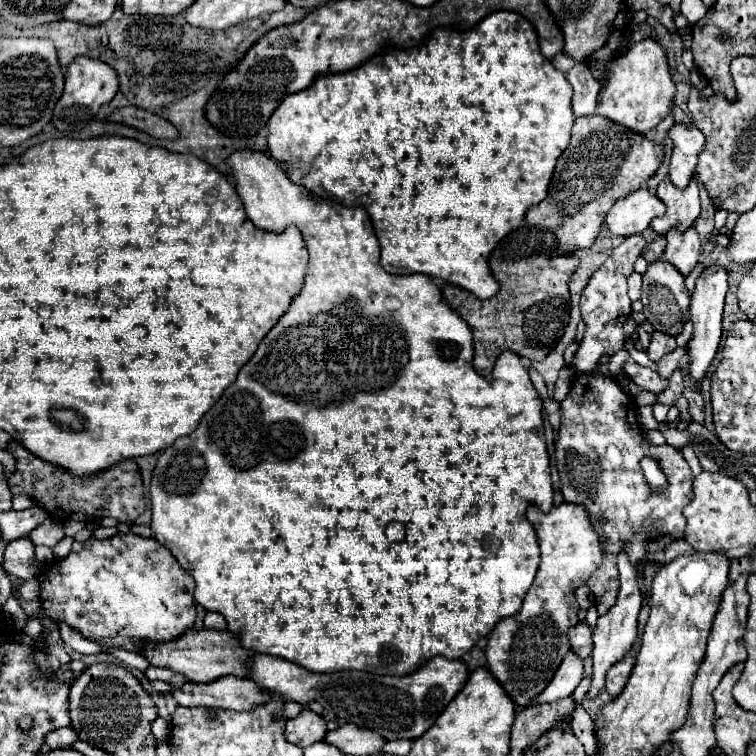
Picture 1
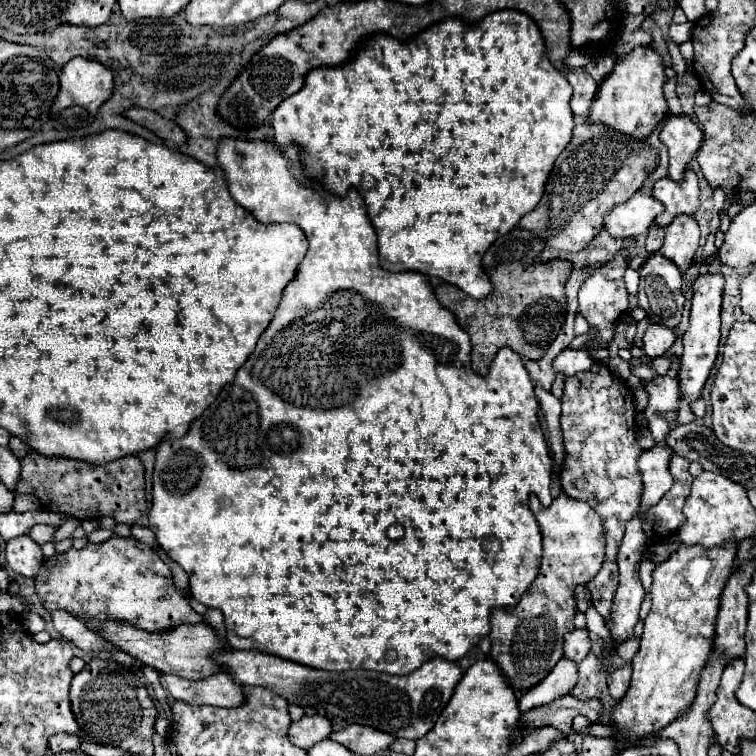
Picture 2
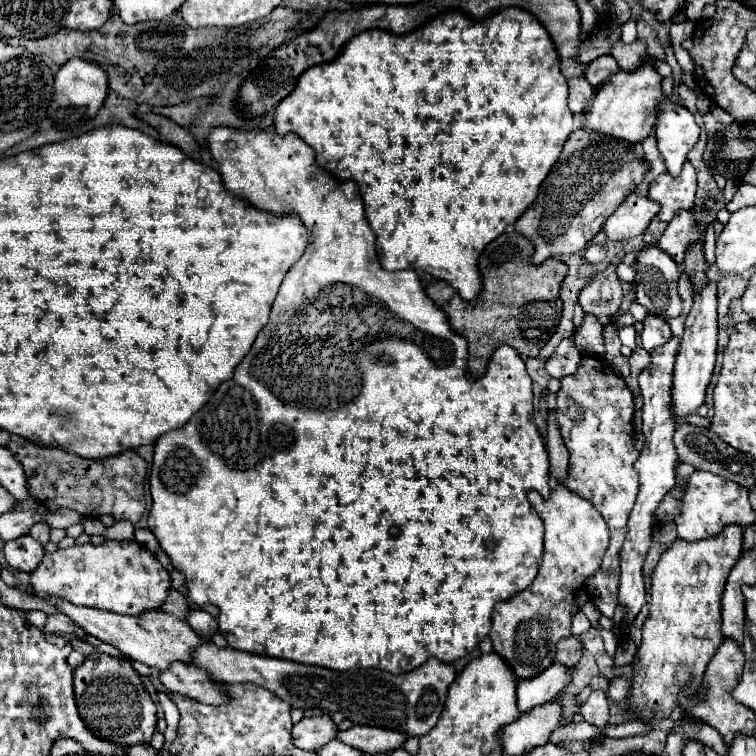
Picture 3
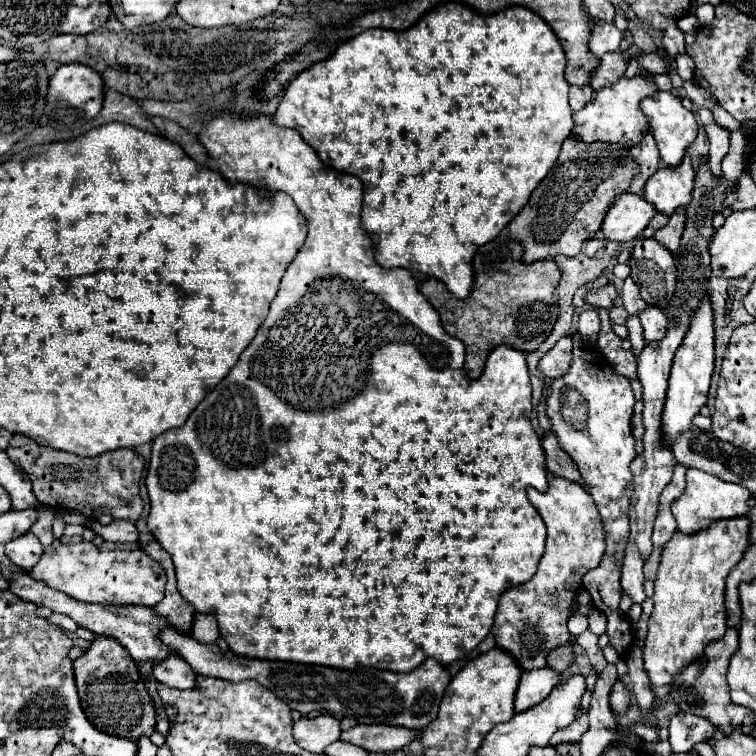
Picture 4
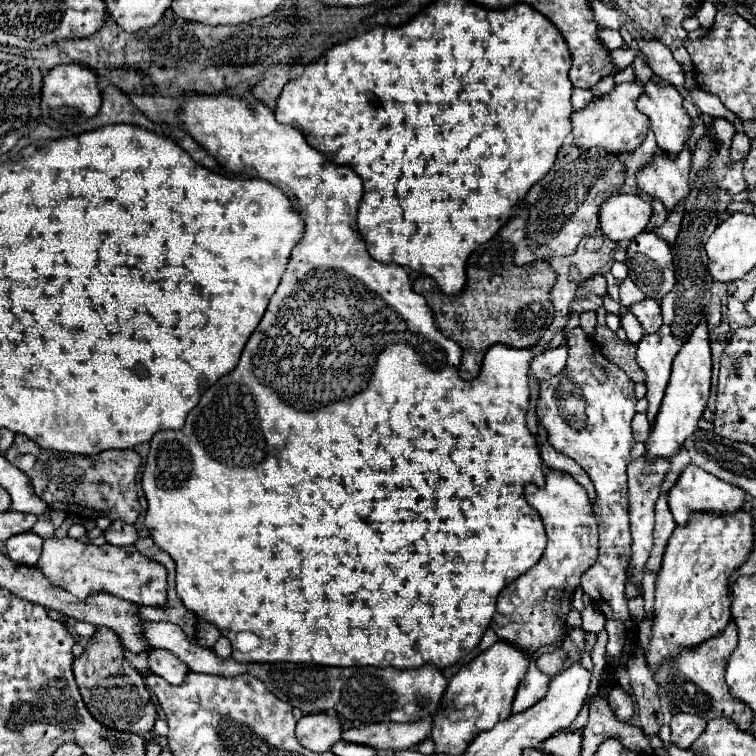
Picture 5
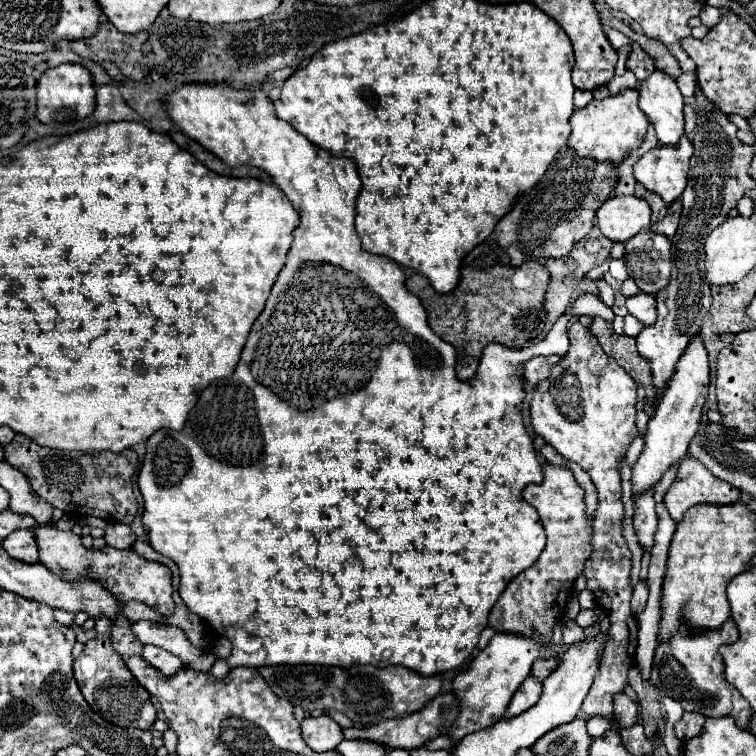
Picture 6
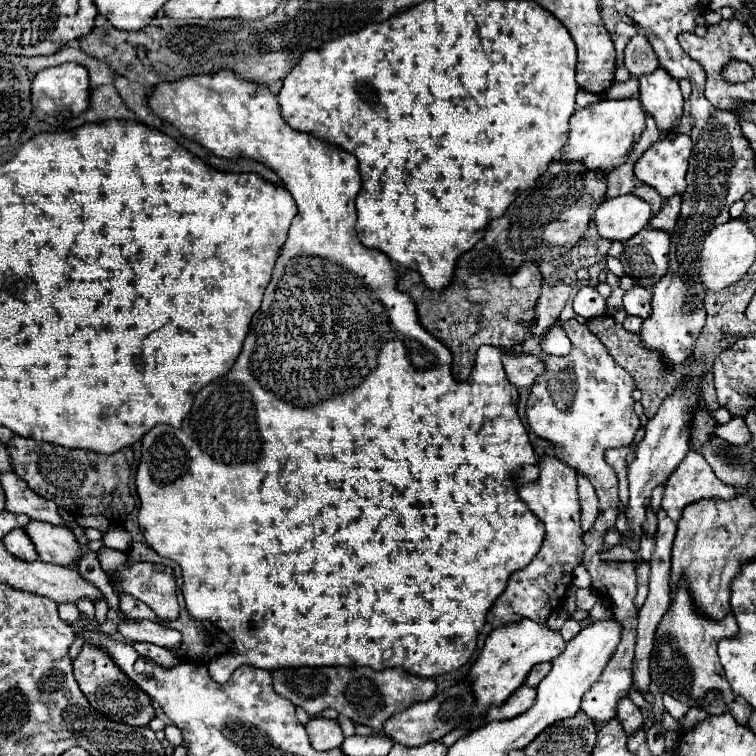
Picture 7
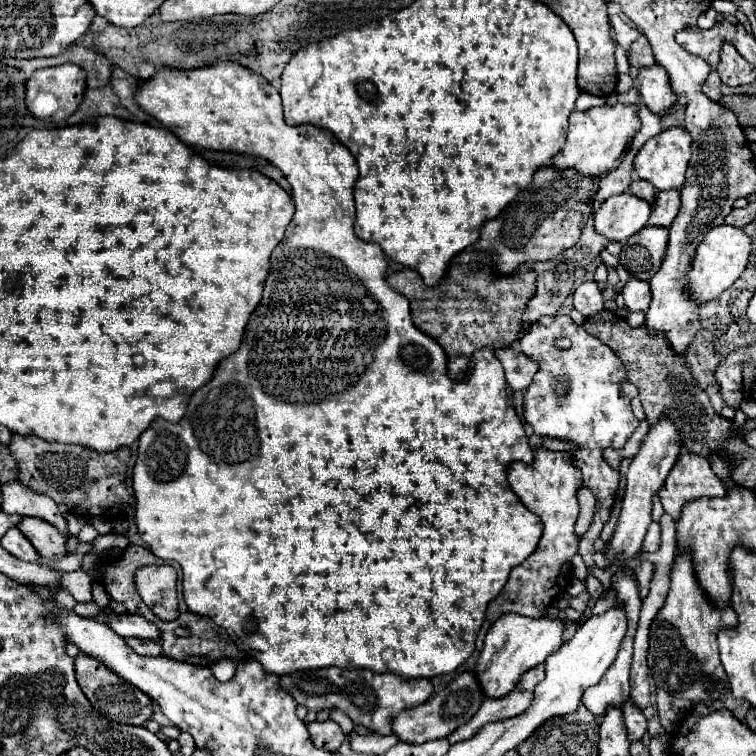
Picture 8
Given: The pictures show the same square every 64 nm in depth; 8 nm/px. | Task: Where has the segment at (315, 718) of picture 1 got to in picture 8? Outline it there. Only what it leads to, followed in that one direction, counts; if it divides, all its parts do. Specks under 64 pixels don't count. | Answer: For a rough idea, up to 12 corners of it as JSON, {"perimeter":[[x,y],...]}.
{"perimeter":[[332,720],[308,724],[316,748],[336,752],[346,738]]}

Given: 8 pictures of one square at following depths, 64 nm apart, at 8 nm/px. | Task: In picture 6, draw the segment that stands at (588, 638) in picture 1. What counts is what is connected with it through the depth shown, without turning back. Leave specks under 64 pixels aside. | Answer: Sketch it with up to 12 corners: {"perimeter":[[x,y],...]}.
{"perimeter":[[556,658],[536,660],[532,678],[544,680],[558,664]]}

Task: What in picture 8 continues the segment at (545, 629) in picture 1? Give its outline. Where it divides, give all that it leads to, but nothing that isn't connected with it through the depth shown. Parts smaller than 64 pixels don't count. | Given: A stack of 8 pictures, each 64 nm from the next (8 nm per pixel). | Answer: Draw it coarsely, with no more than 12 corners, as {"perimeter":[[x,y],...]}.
{"perimeter":[[538,448],[508,482],[544,534],[486,618],[540,618],[570,582],[582,472]]}

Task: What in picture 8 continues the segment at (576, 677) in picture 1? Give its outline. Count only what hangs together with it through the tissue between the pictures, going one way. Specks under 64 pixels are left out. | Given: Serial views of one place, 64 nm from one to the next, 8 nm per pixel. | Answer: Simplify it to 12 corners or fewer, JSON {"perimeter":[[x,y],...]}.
{"perimeter":[[532,692],[486,698],[476,716],[448,736],[468,740],[488,722],[522,714]]}

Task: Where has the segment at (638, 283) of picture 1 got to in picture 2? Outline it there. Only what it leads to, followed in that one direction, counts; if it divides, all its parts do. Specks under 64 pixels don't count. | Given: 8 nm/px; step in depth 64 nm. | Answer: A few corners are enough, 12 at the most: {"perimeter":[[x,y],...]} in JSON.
{"perimeter":[[632,268],[624,270],[626,282],[630,294],[638,292],[638,276]]}

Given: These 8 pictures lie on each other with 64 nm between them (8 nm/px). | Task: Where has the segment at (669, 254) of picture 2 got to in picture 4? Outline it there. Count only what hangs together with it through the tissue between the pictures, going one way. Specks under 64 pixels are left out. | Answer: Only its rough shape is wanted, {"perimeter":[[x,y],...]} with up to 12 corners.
{"perimeter":[[676,208],[668,224],[654,234],[672,254],[686,220],[684,208]]}

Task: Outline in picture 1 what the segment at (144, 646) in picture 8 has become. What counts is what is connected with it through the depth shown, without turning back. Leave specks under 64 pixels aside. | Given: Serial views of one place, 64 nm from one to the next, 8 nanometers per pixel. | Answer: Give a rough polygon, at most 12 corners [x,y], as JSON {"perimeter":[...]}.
{"perimeter":[[252,680],[214,682],[172,686],[180,706],[250,710],[268,702]]}

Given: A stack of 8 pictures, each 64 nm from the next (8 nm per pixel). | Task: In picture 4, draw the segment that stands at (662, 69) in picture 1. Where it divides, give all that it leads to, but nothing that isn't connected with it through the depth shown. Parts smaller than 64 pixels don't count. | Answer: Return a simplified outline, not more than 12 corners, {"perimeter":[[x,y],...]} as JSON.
{"perimeter":[[640,76],[594,92],[574,112],[582,142],[638,146],[648,134]]}

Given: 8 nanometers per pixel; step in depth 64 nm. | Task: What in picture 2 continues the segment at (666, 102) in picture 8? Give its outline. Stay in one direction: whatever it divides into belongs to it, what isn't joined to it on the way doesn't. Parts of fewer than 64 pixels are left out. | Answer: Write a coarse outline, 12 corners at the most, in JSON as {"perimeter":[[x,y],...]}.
{"perimeter":[[668,112],[660,140],[668,176],[682,180],[702,130],[688,114]]}

